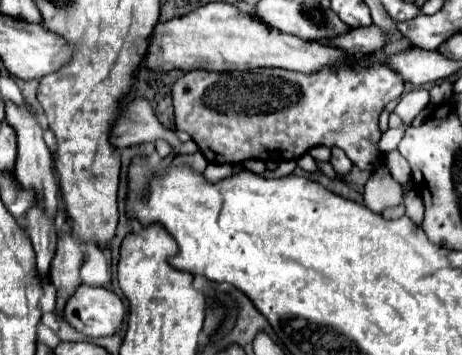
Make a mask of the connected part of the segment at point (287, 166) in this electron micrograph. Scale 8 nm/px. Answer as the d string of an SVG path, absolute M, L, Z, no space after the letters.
M283 160L275 171L265 170L263 172L263 177L280 178L283 176L288 176L293 173L296 167L296 160Z

